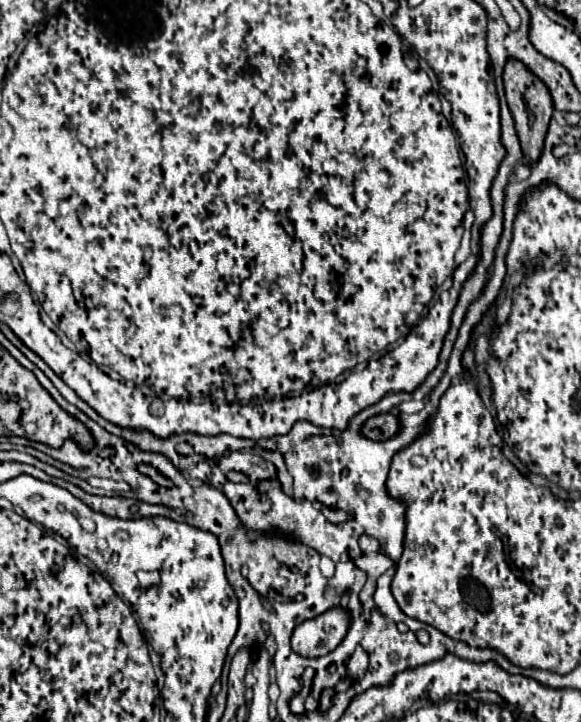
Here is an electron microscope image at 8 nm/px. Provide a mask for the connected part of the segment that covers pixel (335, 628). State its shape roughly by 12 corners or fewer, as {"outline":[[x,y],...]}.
{"outline":[[343,608],[305,620],[291,648],[315,658],[333,651],[349,628]]}

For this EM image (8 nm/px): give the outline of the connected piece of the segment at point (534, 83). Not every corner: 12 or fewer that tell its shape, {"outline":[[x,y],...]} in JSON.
{"outline":[[509,58],[503,82],[527,162],[553,116],[549,88]]}

